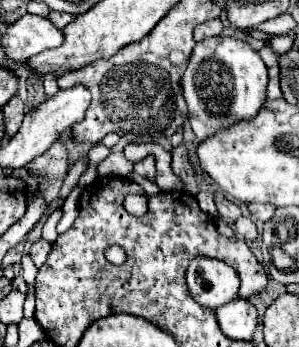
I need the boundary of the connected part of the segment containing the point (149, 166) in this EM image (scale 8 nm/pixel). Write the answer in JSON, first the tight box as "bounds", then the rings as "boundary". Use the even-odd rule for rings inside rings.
{"bounds":[135,158,155,182],"boundary":[[[145,158],[145,160],[137,162],[137,164],[135,164],[135,172],[137,172],[139,176],[155,182],[155,162],[153,162],[153,158]]]}

